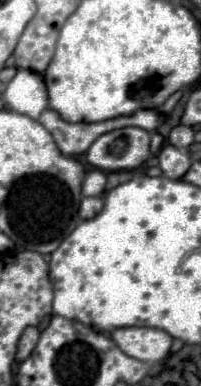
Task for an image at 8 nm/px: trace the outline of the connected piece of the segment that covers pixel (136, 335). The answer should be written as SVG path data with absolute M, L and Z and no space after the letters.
M117 328L111 338L127 356L149 364L163 360L173 344L173 338L157 328Z

